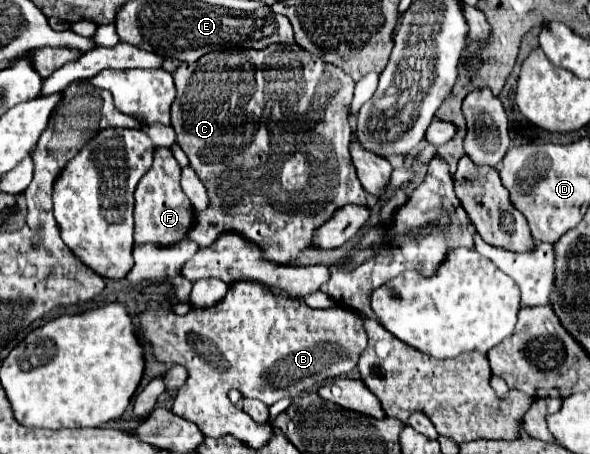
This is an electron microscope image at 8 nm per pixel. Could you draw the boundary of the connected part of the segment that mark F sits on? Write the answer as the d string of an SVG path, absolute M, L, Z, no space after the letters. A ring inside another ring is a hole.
M156 148L152 168L142 176L136 188L136 230L134 242L154 242L160 246L168 246L188 234L192 228L194 208L180 186L180 166L174 160L170 148Z

